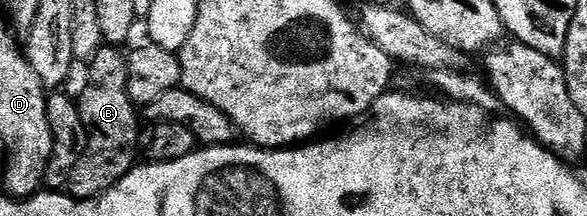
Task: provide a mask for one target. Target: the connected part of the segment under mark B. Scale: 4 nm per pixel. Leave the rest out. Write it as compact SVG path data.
M102 46L96 56L88 61L89 81L82 96L76 99L77 109L83 118L89 141L85 144L83 158L71 173L68 195L77 200L94 200L99 194L111 190L138 163L137 143L142 143L143 132L137 125L139 112L127 90L127 56L117 46Z

